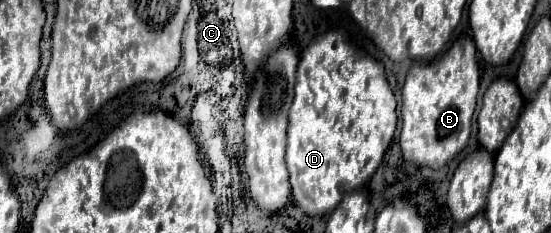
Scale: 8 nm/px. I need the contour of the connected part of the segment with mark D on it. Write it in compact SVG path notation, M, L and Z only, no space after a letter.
M335 29L329 31L323 39L311 43L307 49L303 49L299 65L297 65L297 83L295 83L295 99L289 111L289 129L287 129L287 167L289 167L289 175L291 175L291 187L293 187L293 203L297 207L301 207L305 211L305 215L309 217L321 217L321 215L329 215L329 211L333 211L333 207L337 207L337 203L341 203L341 195L345 195L345 191L357 191L357 187L365 187L369 183L369 179L373 177L375 169L381 165L383 155L393 139L395 127L397 127L397 101L395 95L387 83L383 65L379 61L375 61L371 55L367 55L365 51L357 49L355 45L349 43L347 39L347 31L345 29Z

